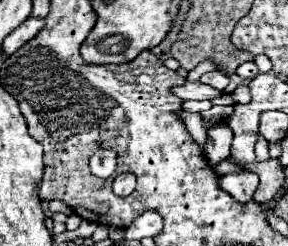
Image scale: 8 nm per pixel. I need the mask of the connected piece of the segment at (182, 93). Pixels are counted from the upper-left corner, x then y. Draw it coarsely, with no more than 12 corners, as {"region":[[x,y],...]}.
{"region":[[184,83],[174,87],[180,99],[214,101],[226,95],[204,83]]}

